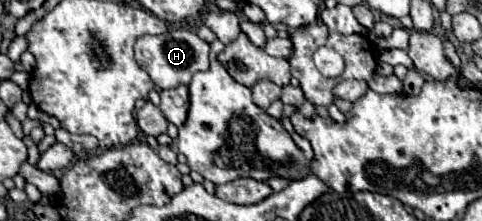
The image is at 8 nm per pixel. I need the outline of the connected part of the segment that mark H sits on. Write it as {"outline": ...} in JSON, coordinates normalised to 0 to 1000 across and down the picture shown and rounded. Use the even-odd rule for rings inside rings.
{"outline":[[[359,131],[342,158],[293,158],[280,186],[280,276],[313,367],[334,403],[359,403],[371,385],[388,385],[405,321],[421,321],[434,303],[434,195],[417,186],[400,140]]]}

